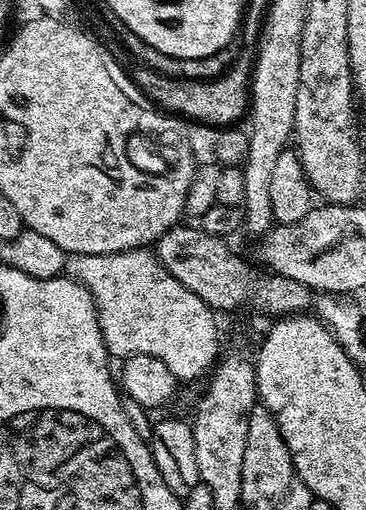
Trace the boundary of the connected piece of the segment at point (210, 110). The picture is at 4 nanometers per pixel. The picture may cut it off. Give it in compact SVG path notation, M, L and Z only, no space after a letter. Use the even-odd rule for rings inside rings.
M243 54L233 62L232 67L215 80L180 80L176 76L164 76L146 64L137 63L136 69L130 72L130 79L155 107L185 121L197 120L200 124L218 124L217 126L232 126L237 123L239 116L250 108L250 77L254 71L254 60L251 55Z

